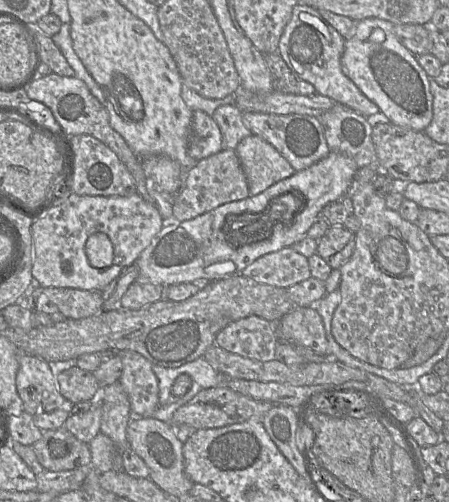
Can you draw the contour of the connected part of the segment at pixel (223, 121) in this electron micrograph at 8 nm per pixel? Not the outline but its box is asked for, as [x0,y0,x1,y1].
[211,104,252,150]

